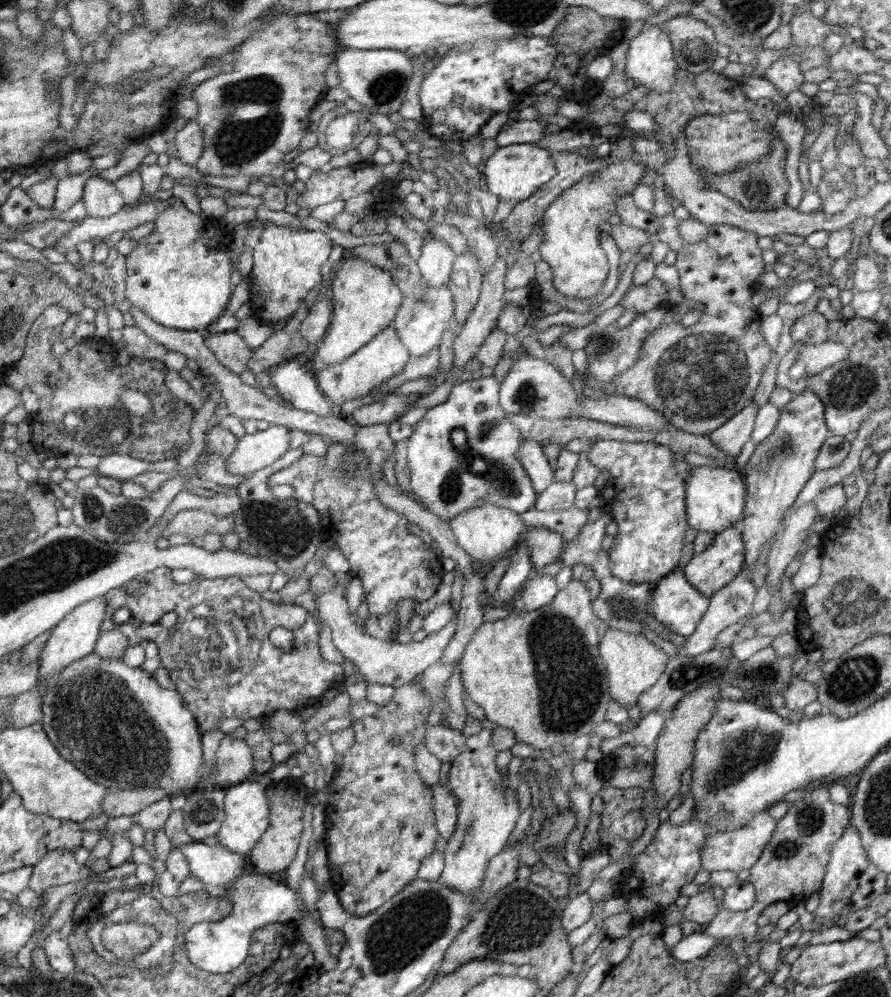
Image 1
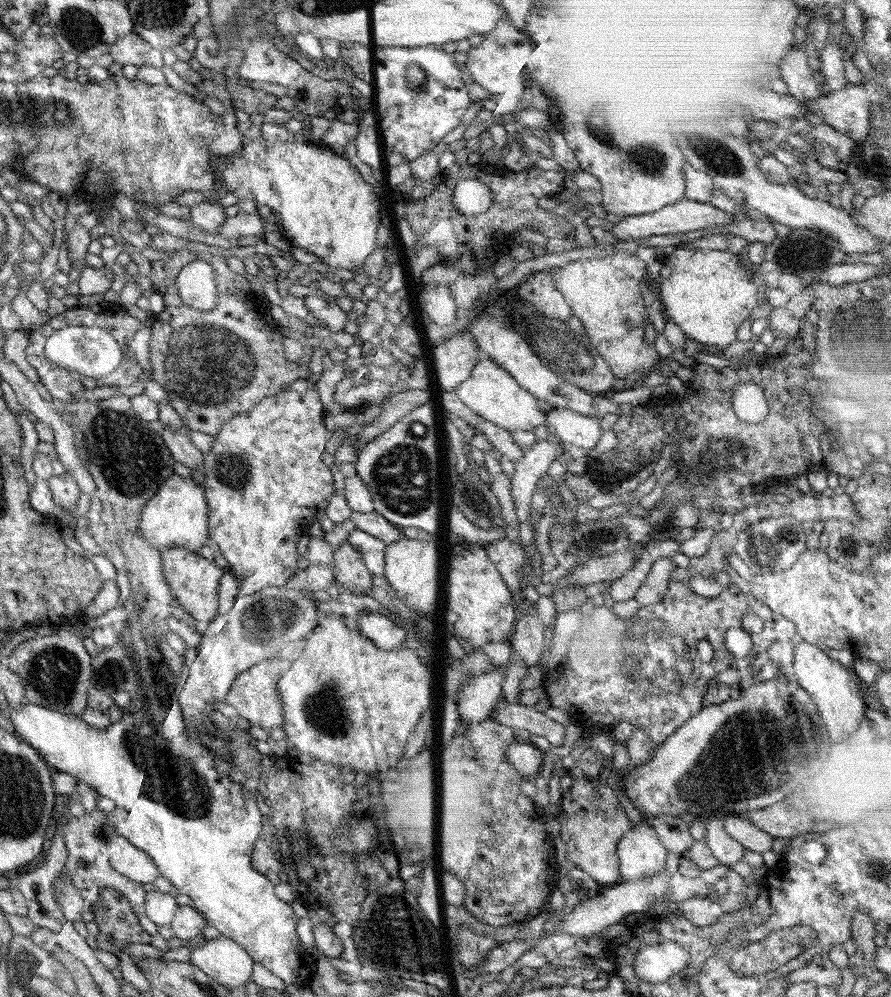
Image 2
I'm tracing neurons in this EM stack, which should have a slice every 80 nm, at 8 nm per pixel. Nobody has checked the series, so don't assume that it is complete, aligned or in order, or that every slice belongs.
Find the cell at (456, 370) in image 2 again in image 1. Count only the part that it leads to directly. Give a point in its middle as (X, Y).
(422, 323)

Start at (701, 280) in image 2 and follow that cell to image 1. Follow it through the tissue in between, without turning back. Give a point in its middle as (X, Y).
(180, 275)

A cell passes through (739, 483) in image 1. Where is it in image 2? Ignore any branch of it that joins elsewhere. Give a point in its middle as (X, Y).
(173, 519)

